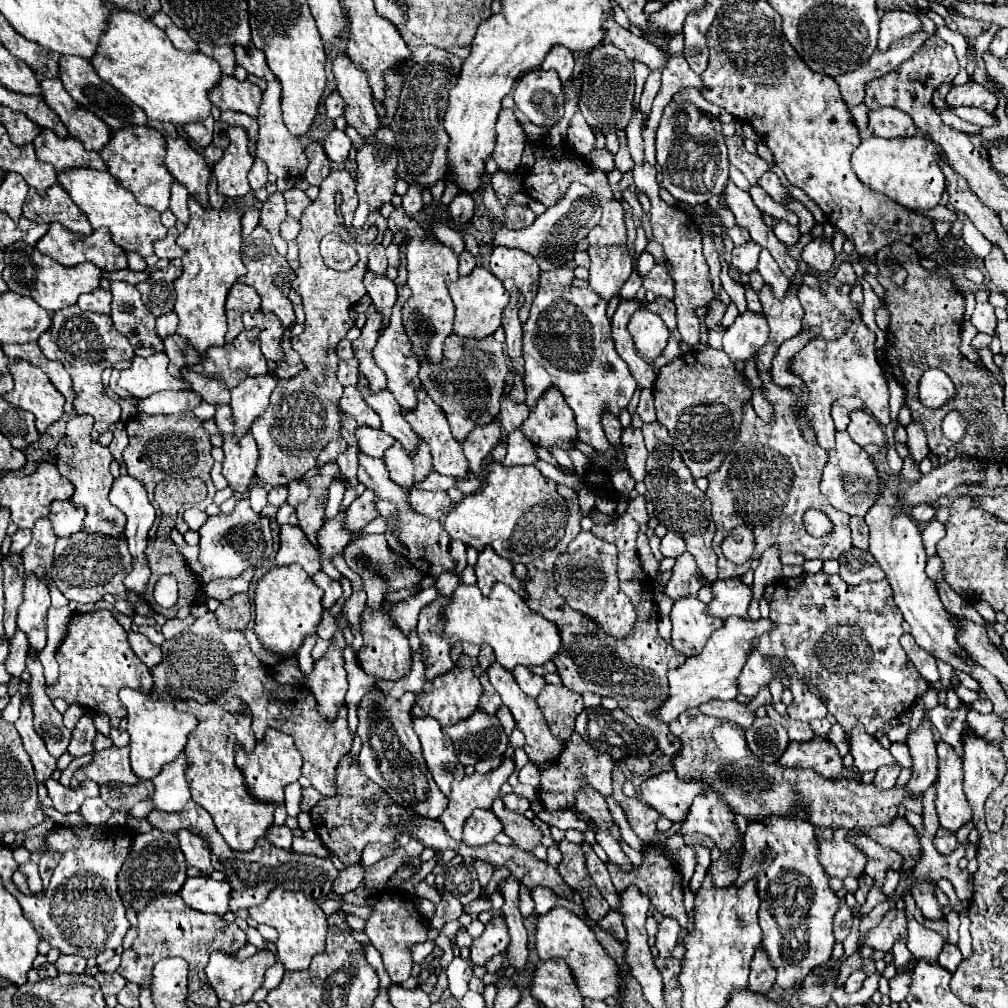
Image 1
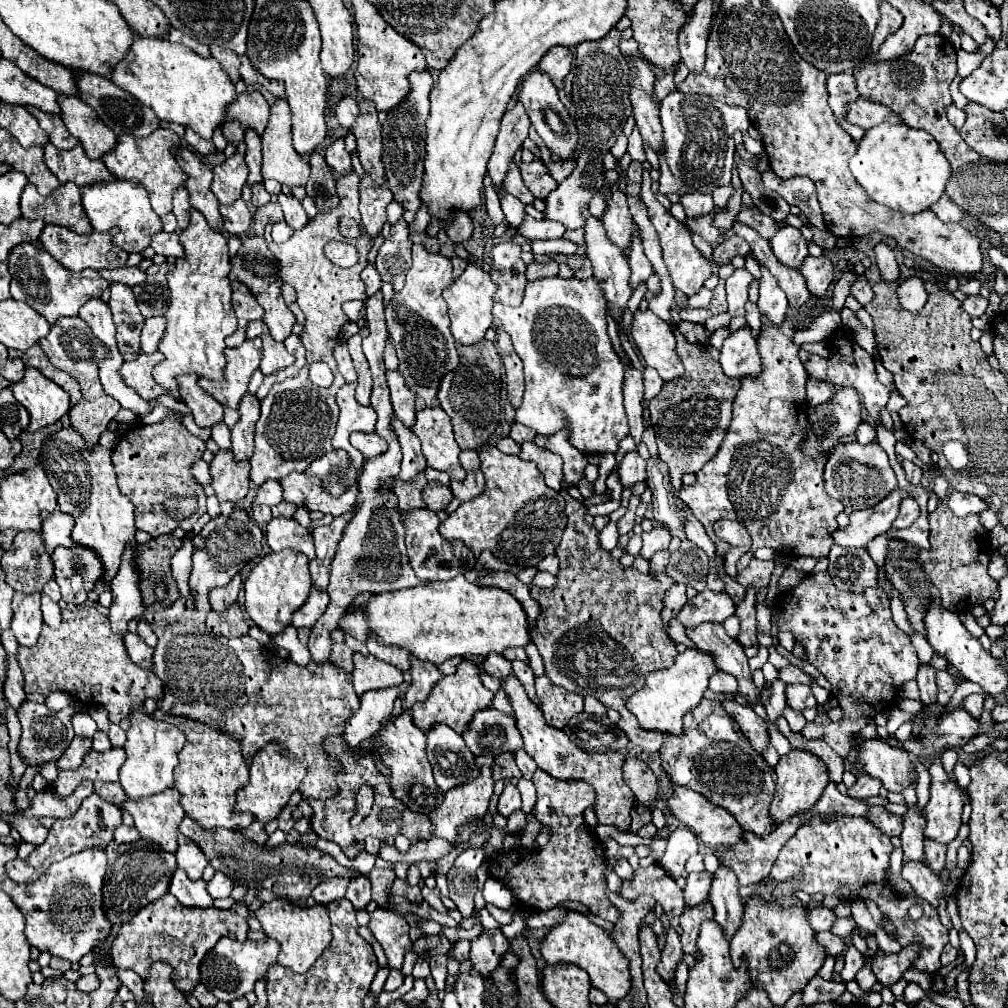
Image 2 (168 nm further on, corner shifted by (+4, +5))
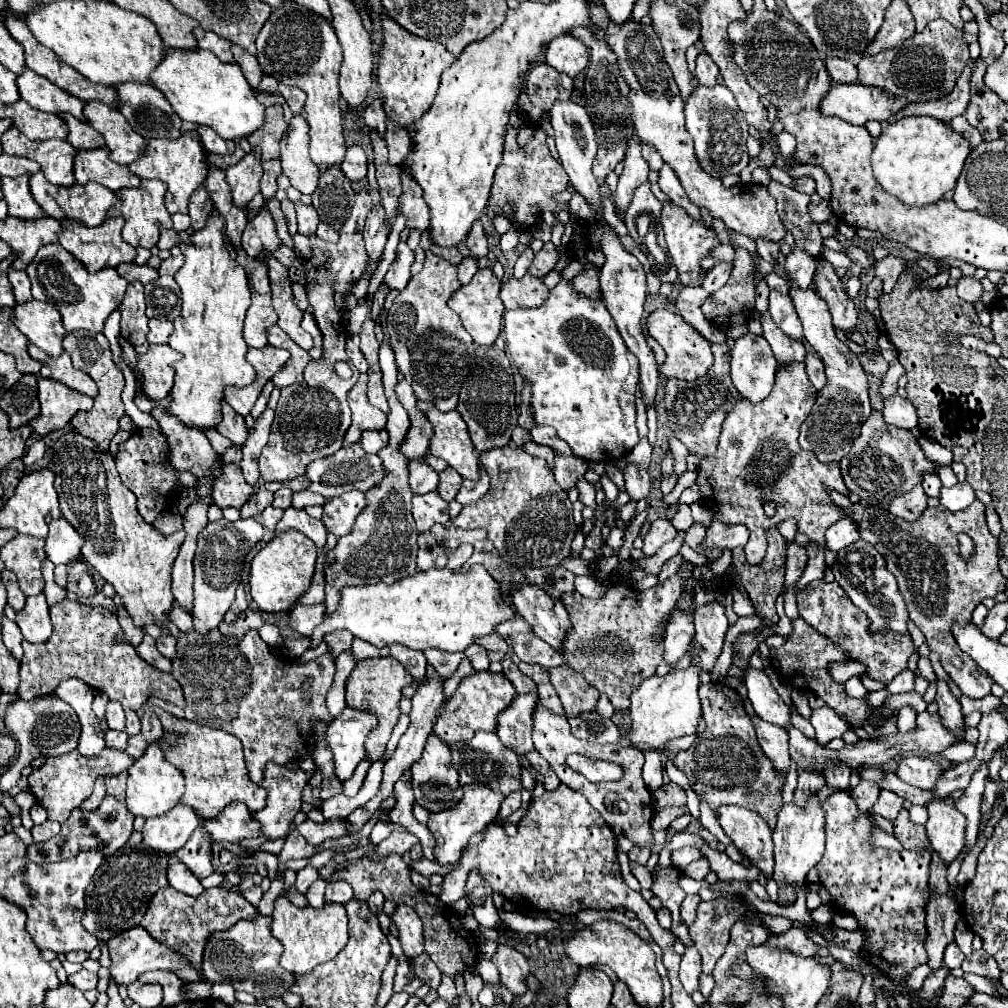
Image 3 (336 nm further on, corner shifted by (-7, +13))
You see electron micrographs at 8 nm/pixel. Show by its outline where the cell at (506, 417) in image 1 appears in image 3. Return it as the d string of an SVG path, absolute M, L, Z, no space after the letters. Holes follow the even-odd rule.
M534 425L534 429L530 431L530 435L532 435L532 441L534 441L534 443L548 445L548 447L556 449L556 451L562 453L562 455L570 455L570 447L554 433L554 429L542 427L542 425Z

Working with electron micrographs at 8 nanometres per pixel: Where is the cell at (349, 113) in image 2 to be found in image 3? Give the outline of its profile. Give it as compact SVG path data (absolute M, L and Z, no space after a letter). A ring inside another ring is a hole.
M380 99L370 101L370 103L364 107L362 117L364 117L364 123L366 123L368 127L378 129L378 131L384 135L384 131L386 131L386 125L384 125L386 113L384 113L384 109L382 109L382 101L380 101Z

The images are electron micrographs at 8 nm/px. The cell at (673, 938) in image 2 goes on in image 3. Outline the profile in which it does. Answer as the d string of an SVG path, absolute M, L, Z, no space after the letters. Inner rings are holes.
M686 947L682 961L680 961L680 981L686 989L686 993L698 991L698 975L702 973L700 967L700 953L696 947Z

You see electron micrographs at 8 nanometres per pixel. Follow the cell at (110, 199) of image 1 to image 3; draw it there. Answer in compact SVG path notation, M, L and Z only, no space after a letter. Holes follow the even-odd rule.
M142 181L140 187L132 187L132 189L120 189L115 194L120 199L120 207L111 207L107 216L124 217L126 225L122 229L122 237L126 243L134 245L134 247L146 247L152 249L158 243L158 235L162 227L172 227L172 219L170 213L164 209L164 193L166 193L166 183L164 181Z

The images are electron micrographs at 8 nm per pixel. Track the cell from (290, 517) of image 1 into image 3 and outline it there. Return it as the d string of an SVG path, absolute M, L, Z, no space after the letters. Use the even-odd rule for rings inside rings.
M282 487L280 491L276 491L274 493L274 503L272 503L272 507L280 507L280 509L288 509L288 507L292 507L292 489L290 487Z

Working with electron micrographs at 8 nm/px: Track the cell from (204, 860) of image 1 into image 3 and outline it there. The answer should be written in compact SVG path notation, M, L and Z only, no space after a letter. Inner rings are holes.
M200 825L190 841L176 851L178 859L198 877L198 879L204 879L208 877L214 867L212 867L212 837L210 833L206 833L206 829Z

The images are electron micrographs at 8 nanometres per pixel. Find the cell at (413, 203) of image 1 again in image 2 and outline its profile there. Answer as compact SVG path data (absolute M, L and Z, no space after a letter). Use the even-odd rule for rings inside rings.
M399 219L393 227L385 243L379 247L379 255L375 261L377 273L383 281L391 283L395 291L401 291L405 285L407 269L411 267L411 243L407 223Z

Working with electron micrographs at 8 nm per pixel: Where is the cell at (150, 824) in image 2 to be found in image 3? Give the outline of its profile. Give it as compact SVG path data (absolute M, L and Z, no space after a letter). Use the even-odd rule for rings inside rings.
M178 801L170 813L164 813L162 817L150 817L146 819L146 825L142 829L142 845L160 853L174 853L194 833L194 829L202 825L202 819L190 805Z

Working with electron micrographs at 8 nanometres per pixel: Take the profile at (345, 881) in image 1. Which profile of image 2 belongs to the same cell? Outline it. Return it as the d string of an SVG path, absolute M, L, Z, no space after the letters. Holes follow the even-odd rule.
M335 877L331 881L323 881L323 885L317 885L311 895L317 901L317 905L329 905L329 903L345 897L347 885L349 885L349 879Z

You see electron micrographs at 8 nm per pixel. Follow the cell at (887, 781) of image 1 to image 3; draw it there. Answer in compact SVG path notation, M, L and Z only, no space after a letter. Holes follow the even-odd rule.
M864 779L852 789L852 797L856 797L856 803L858 803L860 811L870 811L874 801L878 799L878 793L880 793L878 783L864 781Z

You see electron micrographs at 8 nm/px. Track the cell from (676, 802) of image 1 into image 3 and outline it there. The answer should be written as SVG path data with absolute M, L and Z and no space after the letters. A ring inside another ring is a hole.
M722 805L716 811L722 831L732 839L732 843L754 861L756 867L772 877L774 857L772 857L772 837L768 823L754 811L746 811L738 805Z

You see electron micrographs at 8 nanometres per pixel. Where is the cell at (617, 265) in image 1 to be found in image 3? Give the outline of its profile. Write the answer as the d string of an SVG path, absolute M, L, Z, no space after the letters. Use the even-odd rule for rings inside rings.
M630 139L628 149L626 149L626 159L624 159L624 171L620 175L616 193L614 193L614 207L622 217L626 215L626 209L632 203L634 189L646 181L648 177L648 165L640 153L640 143L636 139Z

